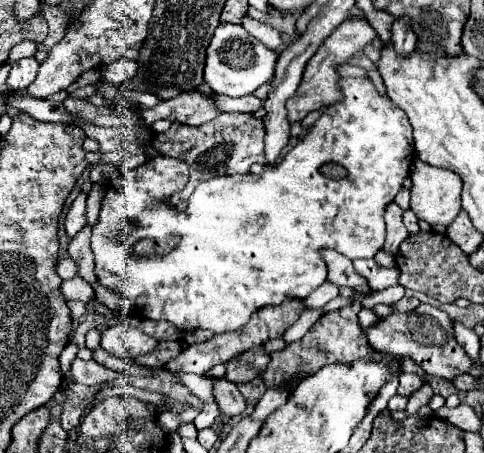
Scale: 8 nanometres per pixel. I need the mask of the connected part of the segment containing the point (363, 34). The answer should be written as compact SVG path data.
M356 16L356 18L348 18L344 20L326 40L324 44L318 48L318 52L308 60L306 70L304 70L304 78L302 84L298 86L296 94L288 98L286 108L288 108L288 120L290 122L298 122L304 120L306 114L310 114L312 110L318 110L322 106L330 106L340 102L340 98L344 98L344 94L340 92L340 74L338 74L338 66L348 64L356 54L360 54L368 44L372 44L376 40L376 30L370 26L370 22L364 16Z

